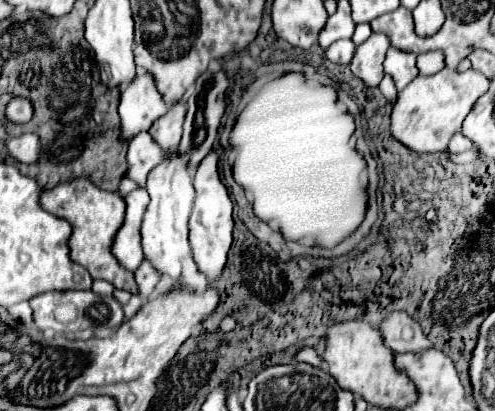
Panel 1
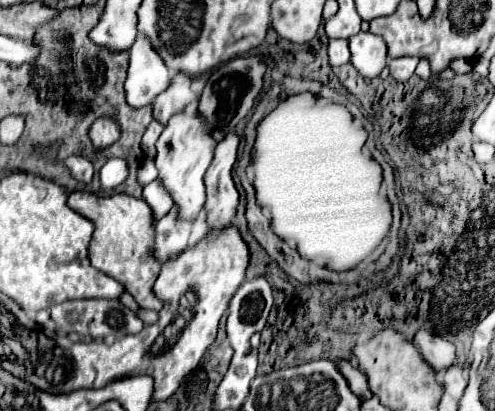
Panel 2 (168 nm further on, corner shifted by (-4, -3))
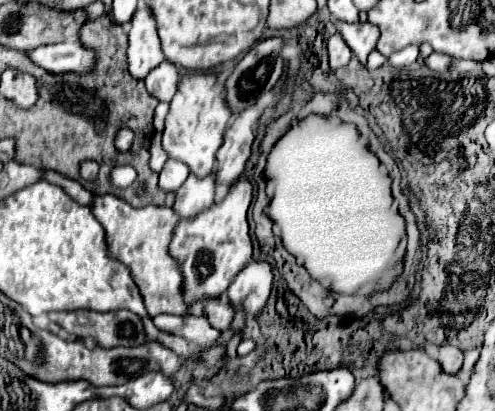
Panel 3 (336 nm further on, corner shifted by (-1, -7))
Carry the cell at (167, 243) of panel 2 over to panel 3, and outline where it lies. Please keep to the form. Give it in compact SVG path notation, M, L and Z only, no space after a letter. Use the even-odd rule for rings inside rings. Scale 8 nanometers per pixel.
M214 171L210 175L206 175L206 177L188 175L188 179L182 183L180 191L176 191L174 211L182 219L194 217L196 213L208 209L214 203L214 193L216 193Z

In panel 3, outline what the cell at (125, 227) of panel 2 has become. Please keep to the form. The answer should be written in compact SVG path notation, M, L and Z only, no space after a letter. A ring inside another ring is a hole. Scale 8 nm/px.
M96 195L92 213L96 219L102 223L106 235L108 235L108 245L110 245L110 255L120 259L124 265L130 267L134 283L140 287L140 293L144 297L146 309L150 317L156 317L158 313L172 313L172 315L202 315L204 301L198 299L192 305L186 305L184 295L182 295L182 271L178 267L178 261L170 255L168 243L172 241L174 229L178 225L178 215L174 209L168 207L130 207L122 199L114 195Z

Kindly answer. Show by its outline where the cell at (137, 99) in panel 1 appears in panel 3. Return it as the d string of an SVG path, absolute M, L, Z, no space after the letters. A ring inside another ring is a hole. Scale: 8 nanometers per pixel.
M140 7L132 15L128 41L130 41L128 69L132 77L144 79L148 71L160 65L160 61L164 59L158 31L156 31L156 19L152 19L152 13L148 11L148 7Z

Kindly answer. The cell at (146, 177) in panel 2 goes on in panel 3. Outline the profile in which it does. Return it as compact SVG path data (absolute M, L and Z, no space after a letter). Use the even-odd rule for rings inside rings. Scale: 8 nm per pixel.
M156 133L154 135L154 139L152 139L152 147L150 147L150 167L156 171L156 173L160 173L162 171L162 167L164 167L164 163L166 163L166 159L168 159L168 153L162 149L162 133Z

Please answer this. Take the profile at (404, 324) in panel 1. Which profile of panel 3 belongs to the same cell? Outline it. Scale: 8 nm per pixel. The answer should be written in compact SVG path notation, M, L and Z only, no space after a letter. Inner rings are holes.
M442 345L440 351L438 351L438 361L440 365L444 367L444 371L448 373L458 373L460 367L462 367L462 361L464 361L464 355L458 347L452 347L452 345Z

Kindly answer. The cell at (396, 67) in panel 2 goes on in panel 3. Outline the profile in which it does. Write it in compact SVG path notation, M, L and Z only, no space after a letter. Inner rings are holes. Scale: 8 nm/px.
M408 45L406 49L400 49L392 57L388 57L388 63L394 65L394 67L408 67L408 65L412 65L416 61L416 57L418 57L418 47Z

